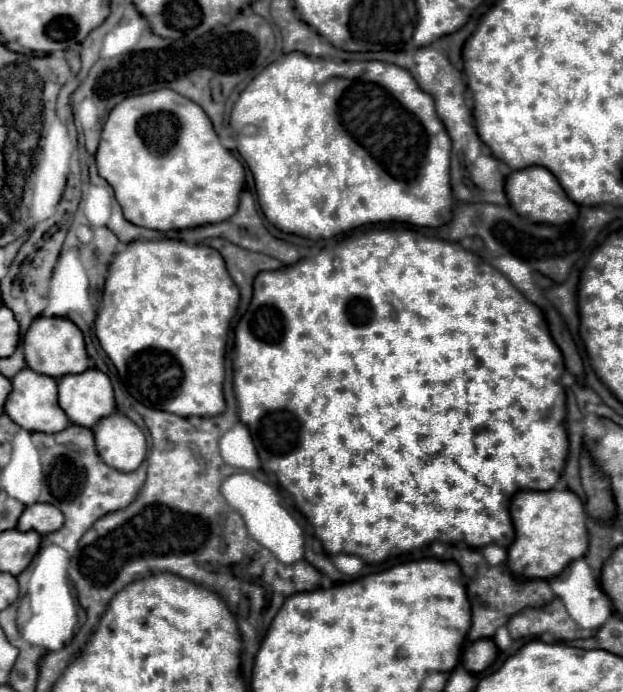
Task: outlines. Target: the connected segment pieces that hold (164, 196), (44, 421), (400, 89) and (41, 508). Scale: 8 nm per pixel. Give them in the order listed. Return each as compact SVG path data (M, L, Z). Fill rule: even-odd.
M155 90L135 98L125 98L119 106L115 106L115 110L109 112L97 150L97 170L99 176L113 186L117 202L121 204L123 214L131 224L161 232L227 220L239 208L239 194L245 180L243 164L221 146L205 110L189 98L175 94L173 90ZM159 112L167 112L167 152L151 152L137 132L137 122L143 116Z
M23 368L11 382L13 382L13 392L9 394L9 398L5 402L5 414L15 424L19 424L21 428L25 428L29 432L47 432L47 434L65 430L69 426L69 418L57 402L57 382L55 382L55 378L33 372L31 368Z
M289 52L289 54L283 54L279 60L275 60L275 62L271 62L263 72L259 72L249 84L247 84L247 88L241 92L241 96L239 96L239 100L235 102L235 106L233 106L233 110L231 110L231 122L239 122L241 126L237 126L237 130L241 130L243 126L247 126L247 124L253 124L253 126L257 126L257 134L255 136L239 136L237 138L237 152L243 156L243 160L249 164L249 168L251 168L251 172L253 172L253 178L255 178L255 188L257 188L257 196L259 196L259 206L261 206L261 210L263 210L263 214L269 218L269 222L271 224L275 224L279 230L283 230L283 232L291 232L291 234L299 234L299 236L305 236L305 238L311 238L311 240L319 240L319 238L331 238L331 236L337 236L339 232L347 232L347 230L351 230L351 228L357 228L357 226L363 226L363 224L369 224L369 222L389 222L389 220L397 220L397 222L409 222L409 224L415 224L415 226L431 226L431 228L437 228L437 226L443 226L443 224L447 224L449 220L451 220L451 212L453 212L453 194L451 194L451 184L449 184L449 152L451 152L451 140L449 140L449 136L447 136L447 130L445 130L445 126L443 126L443 122L439 120L439 116L435 114L435 102L433 102L433 98L429 96L429 94L425 94L419 86L417 86L417 82L413 80L413 76L407 72L407 70L403 70L403 68L399 68L399 66L395 66L395 64L385 64L385 62L343 62L343 64L335 64L333 60L323 60L323 58L311 58L311 56L307 56L307 54L303 54L303 52ZM343 80L351 80L351 86L345 90L345 94L341 96L341 86L345 86L345 82Z
M39 502L39 504L31 504L23 510L17 528L27 532L27 530L35 530L39 534L49 534L55 532L63 526L63 514L59 508L47 504L47 502Z

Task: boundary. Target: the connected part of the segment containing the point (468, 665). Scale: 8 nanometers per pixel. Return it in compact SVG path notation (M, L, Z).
M483 638L483 640L473 642L471 648L465 652L463 666L465 666L467 672L479 674L479 672L483 672L485 668L489 668L493 664L495 656L497 656L495 642L489 640L489 638Z

